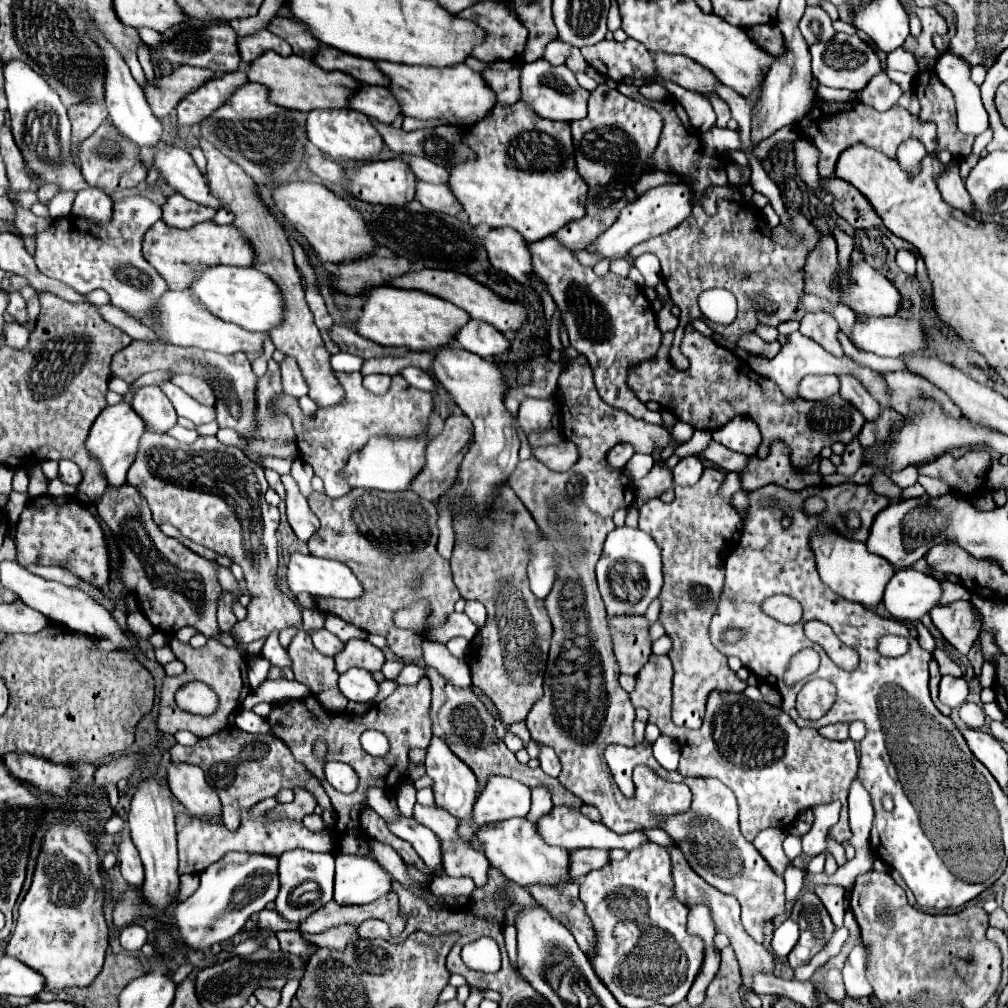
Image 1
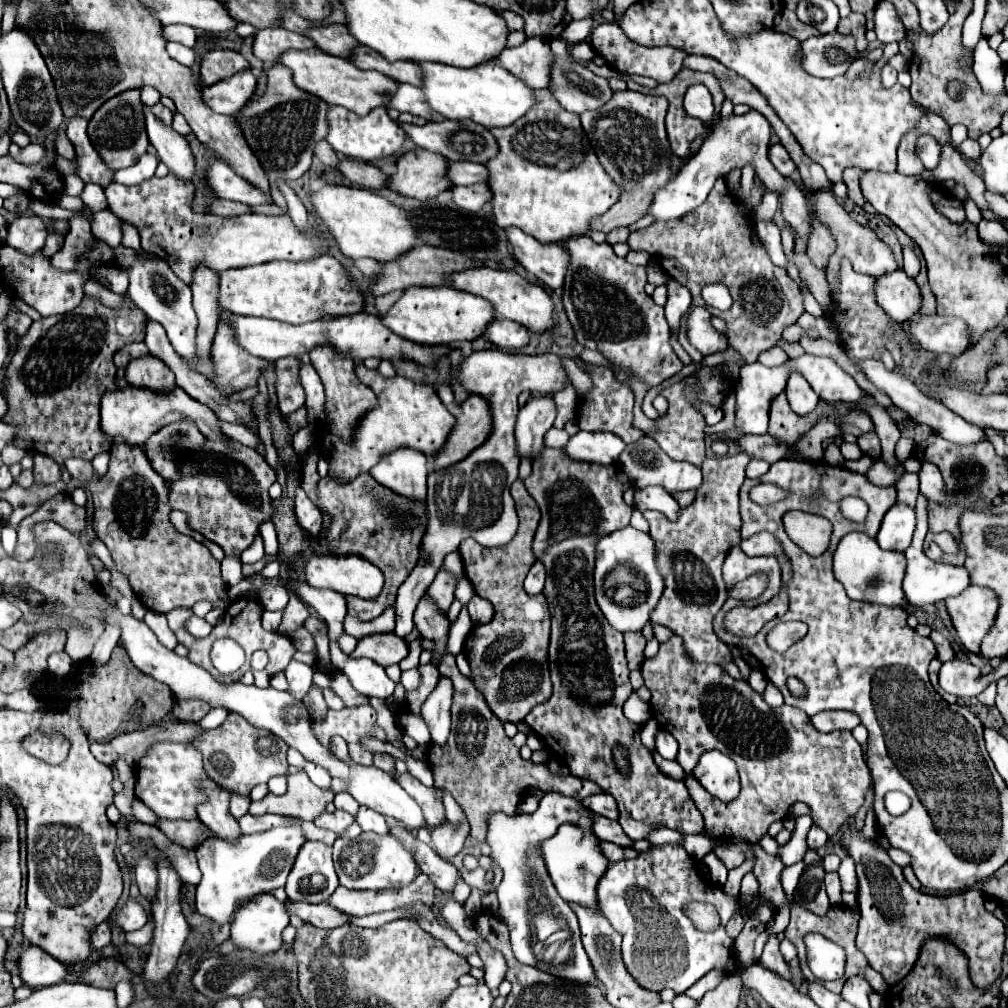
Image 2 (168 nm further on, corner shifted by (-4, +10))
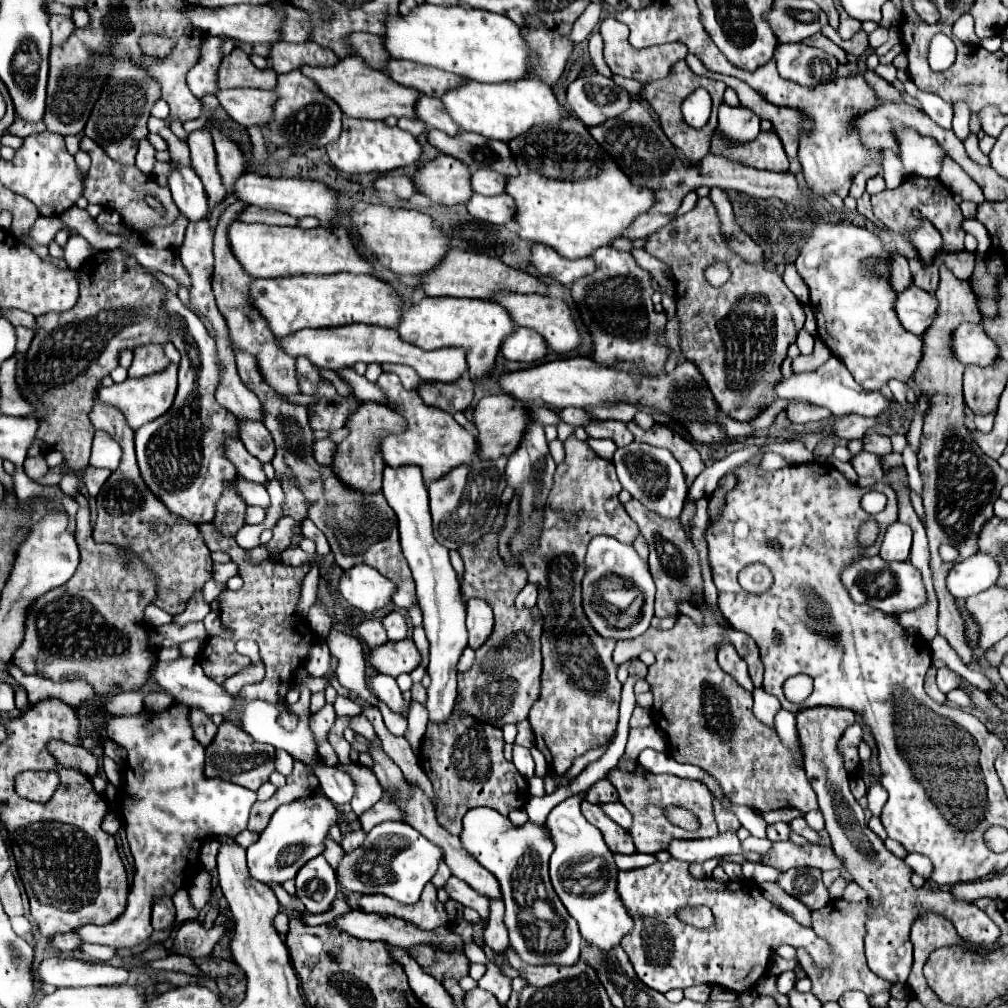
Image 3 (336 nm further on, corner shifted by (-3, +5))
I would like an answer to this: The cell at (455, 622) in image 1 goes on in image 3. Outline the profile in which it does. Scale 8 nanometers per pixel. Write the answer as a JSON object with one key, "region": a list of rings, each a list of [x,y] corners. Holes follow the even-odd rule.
{"region":[[[367,619],[361,625],[357,625],[357,637],[367,647],[377,647],[383,643],[383,623],[381,619]]]}

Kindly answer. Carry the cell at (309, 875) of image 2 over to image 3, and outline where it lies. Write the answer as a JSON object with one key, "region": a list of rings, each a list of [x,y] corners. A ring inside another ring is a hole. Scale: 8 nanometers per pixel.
{"region":[[[323,855],[307,861],[295,877],[297,897],[309,913],[325,913],[331,909],[337,895],[337,879],[333,867]]]}

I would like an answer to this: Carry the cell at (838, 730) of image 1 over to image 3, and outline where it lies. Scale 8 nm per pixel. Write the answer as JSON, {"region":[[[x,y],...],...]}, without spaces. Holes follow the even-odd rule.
{"region":[[[813,707],[797,713],[797,731],[805,751],[805,771],[817,793],[819,809],[825,817],[825,829],[831,837],[833,851],[843,861],[851,879],[869,897],[869,913],[865,921],[865,929],[867,929],[865,953],[867,953],[869,969],[875,975],[895,985],[895,983],[905,983],[911,973],[913,945],[909,941],[909,931],[917,917],[925,913],[937,913],[947,917],[957,929],[959,937],[977,949],[991,947],[999,939],[1001,931],[987,917],[987,913],[983,913],[973,903],[955,897],[953,893],[949,895],[941,891],[935,893],[933,889],[925,889],[925,887],[915,889],[911,885],[911,869],[907,869],[903,859],[897,859],[893,853],[889,853],[883,841],[871,829],[865,829],[863,809],[859,807],[853,793],[849,791],[849,775],[843,769],[843,765],[835,765],[839,761],[837,741],[843,735],[843,731],[853,723],[855,723],[855,713],[847,709]]]}

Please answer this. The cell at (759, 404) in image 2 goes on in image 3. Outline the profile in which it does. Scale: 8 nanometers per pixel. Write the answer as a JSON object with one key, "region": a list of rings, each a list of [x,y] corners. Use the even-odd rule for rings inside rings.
{"region":[[[831,357],[825,365],[821,365],[817,371],[805,371],[805,373],[791,373],[789,377],[783,377],[775,389],[777,395],[785,399],[805,399],[809,403],[821,405],[829,409],[835,417],[849,415],[849,413],[859,413],[865,417],[877,417],[881,413],[889,413],[889,401],[879,393],[879,391],[865,391],[855,379],[849,375],[847,367],[837,359]]]}

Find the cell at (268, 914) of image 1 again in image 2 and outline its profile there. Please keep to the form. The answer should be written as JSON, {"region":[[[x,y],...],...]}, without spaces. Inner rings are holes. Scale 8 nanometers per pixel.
{"region":[[[294,902],[288,906],[290,914],[300,916],[304,922],[314,924],[316,928],[338,928],[350,922],[348,914],[340,914],[338,908],[330,906],[328,902],[324,904],[308,904],[308,902]]]}

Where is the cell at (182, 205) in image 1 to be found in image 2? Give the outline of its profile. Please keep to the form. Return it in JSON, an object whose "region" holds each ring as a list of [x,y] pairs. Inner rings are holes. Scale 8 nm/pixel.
{"region":[[[216,200],[210,206],[210,212],[218,216],[242,216],[250,212],[250,206],[240,204],[240,202],[230,202],[230,200]]]}

